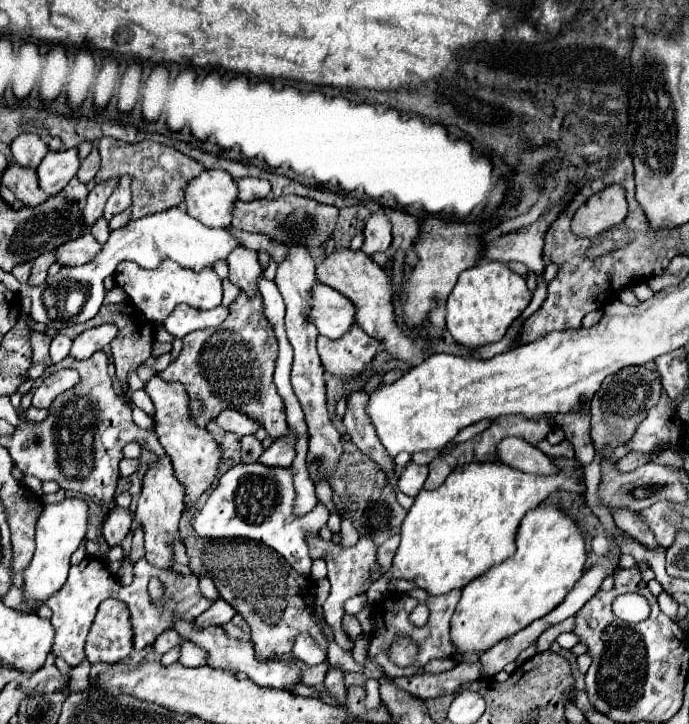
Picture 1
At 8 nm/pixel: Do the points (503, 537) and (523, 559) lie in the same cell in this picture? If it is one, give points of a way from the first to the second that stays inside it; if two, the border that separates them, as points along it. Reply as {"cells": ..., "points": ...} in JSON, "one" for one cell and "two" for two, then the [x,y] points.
{"cells":"two","points":[[461,589],[472,582],[472,580],[479,578],[493,565],[501,564],[516,553],[516,534],[526,512],[544,503]]}

